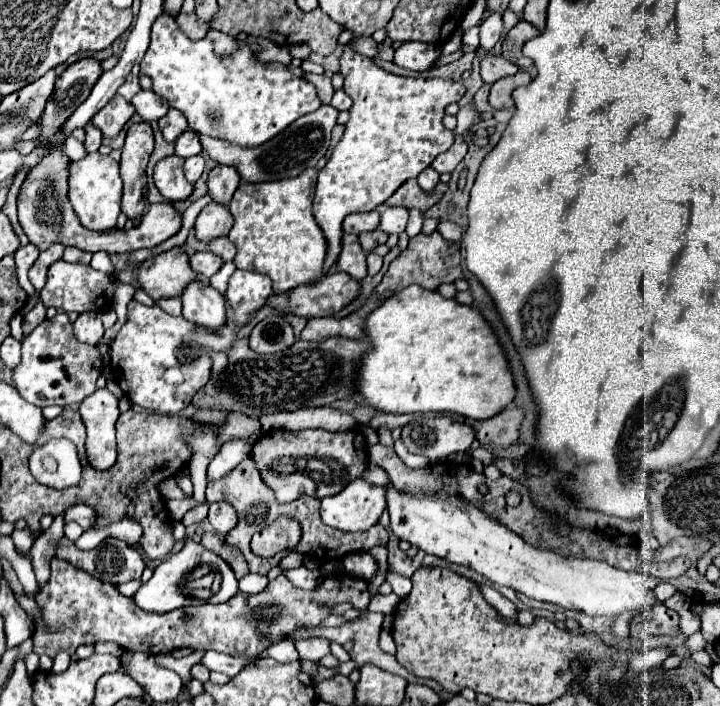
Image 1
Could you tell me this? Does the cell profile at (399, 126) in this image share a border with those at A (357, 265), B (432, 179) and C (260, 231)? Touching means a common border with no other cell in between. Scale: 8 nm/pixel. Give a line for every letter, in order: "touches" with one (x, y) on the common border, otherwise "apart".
A: touches (339, 247)
B: touches (422, 170)
C: touches (318, 222)

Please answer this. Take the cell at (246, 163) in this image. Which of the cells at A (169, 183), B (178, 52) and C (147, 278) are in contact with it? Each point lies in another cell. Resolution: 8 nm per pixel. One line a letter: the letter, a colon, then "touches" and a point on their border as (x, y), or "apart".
A: apart
B: touches (275, 135)
C: apart

